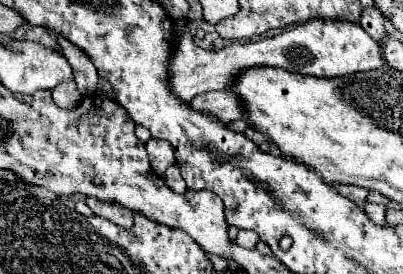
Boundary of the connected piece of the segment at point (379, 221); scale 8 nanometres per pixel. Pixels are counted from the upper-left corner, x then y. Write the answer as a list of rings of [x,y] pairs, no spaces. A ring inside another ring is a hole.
[[[366,201],[366,205],[364,205],[364,213],[368,215],[368,219],[372,221],[372,223],[376,223],[376,225],[384,225],[384,205],[374,205],[374,203],[368,203]]]

